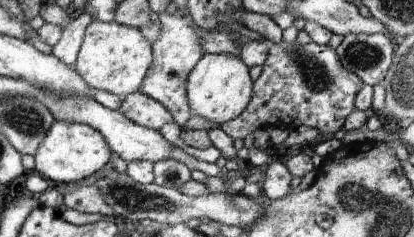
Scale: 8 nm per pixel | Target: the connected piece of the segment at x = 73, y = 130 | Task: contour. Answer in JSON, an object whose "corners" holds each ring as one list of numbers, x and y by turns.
{"corners":[[55,120,48,137,41,142,35,158,34,172,46,180,53,180,57,184,79,182,81,179,92,177,100,169,104,169,110,162,112,148,107,140,91,126,75,122,61,122]]}

